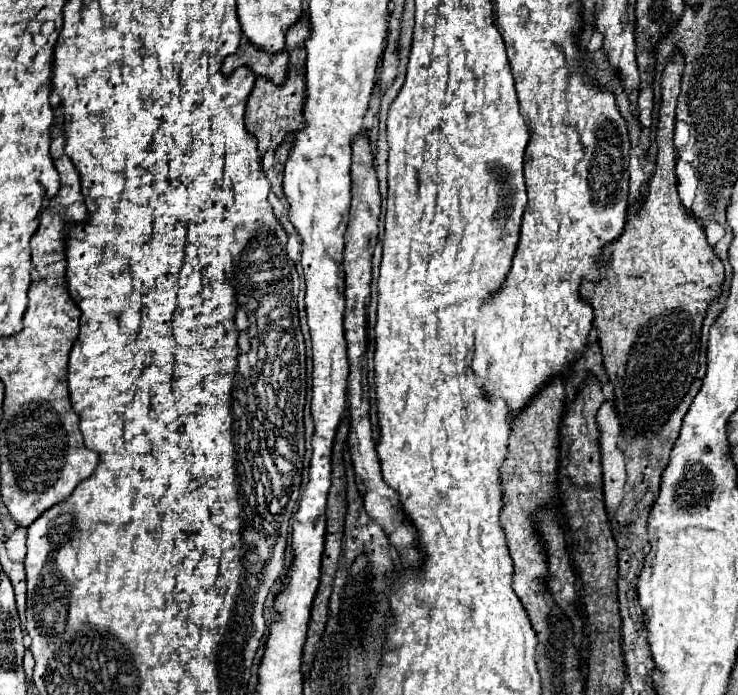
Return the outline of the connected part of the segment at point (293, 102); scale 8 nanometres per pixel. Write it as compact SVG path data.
M299 18L287 30L287 52L289 52L289 74L285 76L283 84L273 84L271 80L257 76L255 86L247 100L245 110L245 126L259 142L259 154L265 154L267 148L277 148L287 132L295 132L303 126L303 104L307 98L307 84L305 84L305 40L311 36L309 18Z

